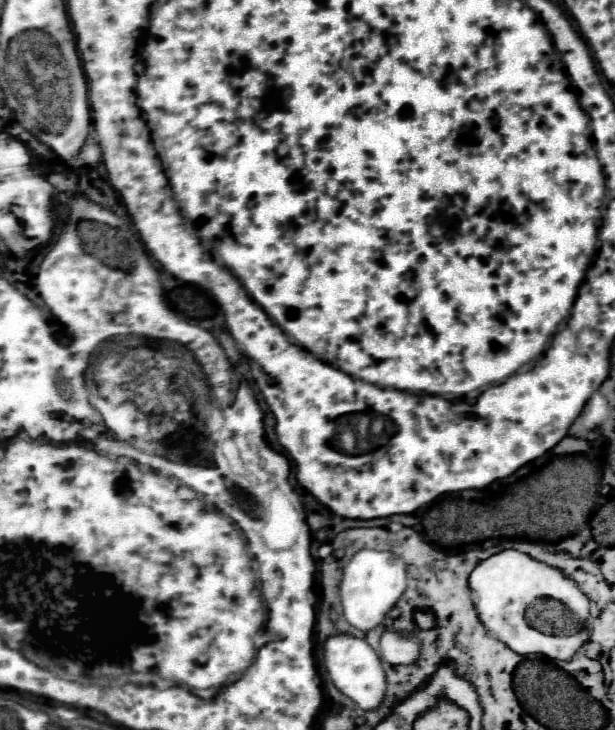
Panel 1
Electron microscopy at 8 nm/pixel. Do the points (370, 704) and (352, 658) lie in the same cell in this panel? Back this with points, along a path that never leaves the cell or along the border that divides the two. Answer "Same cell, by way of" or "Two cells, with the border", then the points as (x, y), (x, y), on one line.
Same cell, by way of (359, 692)

